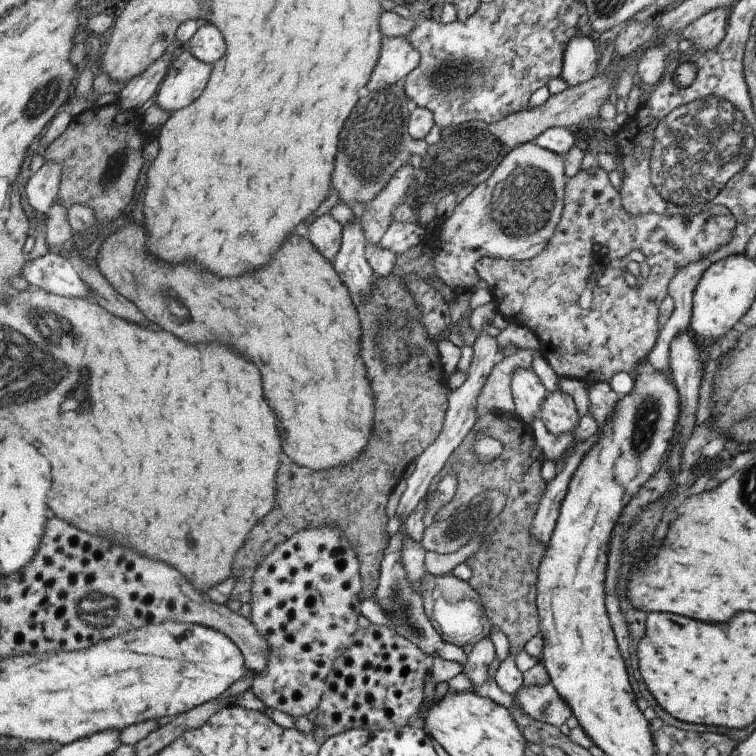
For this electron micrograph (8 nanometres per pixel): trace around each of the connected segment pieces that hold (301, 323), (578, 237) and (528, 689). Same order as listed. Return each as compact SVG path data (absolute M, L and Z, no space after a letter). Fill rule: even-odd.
M131 222L121 226L115 234L111 234L105 244L99 248L97 266L107 276L107 280L129 300L133 300L141 312L163 330L175 332L179 338L187 342L213 342L215 336L241 350L247 358L253 358L257 366L261 366L261 374L265 378L265 398L277 414L281 414L281 434L285 434L285 452L301 462L305 468L313 468L317 472L333 470L343 464L353 464L359 460L363 450L369 446L369 436L373 430L375 414L375 396L371 384L367 380L367 368L361 358L361 320L359 320L359 304L353 298L349 286L333 264L309 242L307 238L293 234L281 246L279 254L271 258L269 266L263 266L255 272L241 274L237 278L219 278L213 272L205 270L201 264L183 262L169 264L165 260L149 254L147 248L149 232L145 226ZM175 298L191 310L191 320L187 324L179 322L177 316L189 316L189 310L181 306Z
M593 164L565 182L565 218L561 218L553 242L549 242L537 258L527 262L483 258L477 264L477 272L495 294L493 300L497 312L511 324L531 328L537 334L537 350L549 362L557 378L577 378L585 384L607 384L617 372L631 374L653 350L659 336L659 304L667 298L671 278L685 268L685 264L705 260L705 256L713 254L721 244L727 244L733 230L735 218L723 206L703 210L689 218L659 214L631 216L621 204L619 190L609 184L607 172L599 164ZM633 250L645 256L649 272L647 278L639 278L635 286L629 286L623 280L625 272L621 270L621 260Z
M551 682L547 686L523 686L515 696L519 708L523 708L523 712L533 716L537 722L559 728L569 716L573 716L571 708L557 694Z

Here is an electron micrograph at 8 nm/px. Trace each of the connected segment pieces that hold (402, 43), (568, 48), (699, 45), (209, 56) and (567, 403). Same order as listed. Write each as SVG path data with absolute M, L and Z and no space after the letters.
M385 38L381 60L367 90L383 92L395 86L395 82L411 76L421 66L421 62L423 54L413 46L413 42L409 42L409 38Z
M573 36L565 44L561 78L567 82L569 88L577 84L585 84L591 80L591 76L595 76L593 72L597 64L599 62L597 62L593 42L587 36Z
M715 8L693 20L681 30L681 38L687 38L693 42L691 50L697 50L699 54L709 52L717 48L717 44L725 38L727 30L727 18L729 18L729 8Z
M207 22L201 24L199 32L193 36L187 50L191 50L193 56L203 60L205 64L215 66L229 52L229 44L225 40L225 34L217 26L211 26Z
M555 390L551 394L547 392L539 408L539 418L543 420L549 434L571 434L581 416L575 410L575 400L571 398L571 394Z

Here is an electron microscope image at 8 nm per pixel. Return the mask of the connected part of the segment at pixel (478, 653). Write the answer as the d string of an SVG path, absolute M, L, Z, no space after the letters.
M493 636L479 640L477 646L473 646L473 652L469 654L469 662L463 666L463 670L469 674L471 682L475 686L481 686L487 682L489 676L489 666L497 658L497 644Z

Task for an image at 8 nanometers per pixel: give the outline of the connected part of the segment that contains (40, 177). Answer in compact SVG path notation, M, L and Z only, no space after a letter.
M45 162L39 172L31 176L27 182L27 200L39 212L47 214L51 206L59 200L59 186L61 186L63 166L57 162Z

